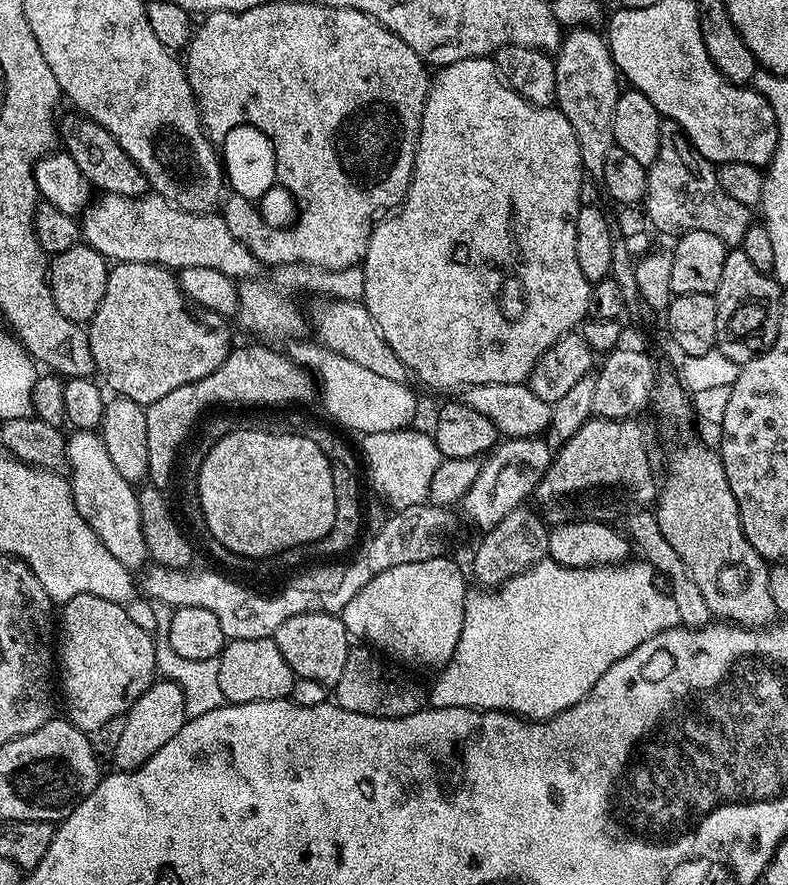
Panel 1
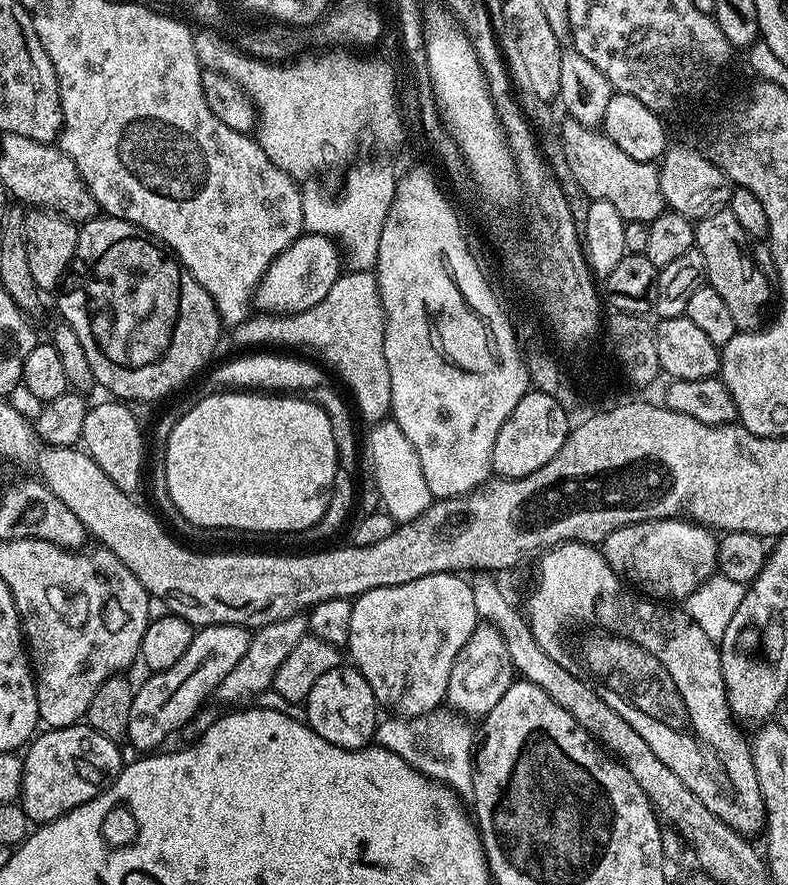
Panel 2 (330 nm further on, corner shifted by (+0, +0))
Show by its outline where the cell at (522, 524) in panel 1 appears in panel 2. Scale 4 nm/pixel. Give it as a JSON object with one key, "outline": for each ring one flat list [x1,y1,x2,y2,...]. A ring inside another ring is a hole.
{"outline":[[477,623,477,628,467,633,458,658,454,658,454,666,450,670,450,682,444,695,447,707,465,717,482,718,494,706,498,706,498,698,510,690,514,679,514,669,510,662,510,653,506,650,506,642,502,634,493,624]]}

